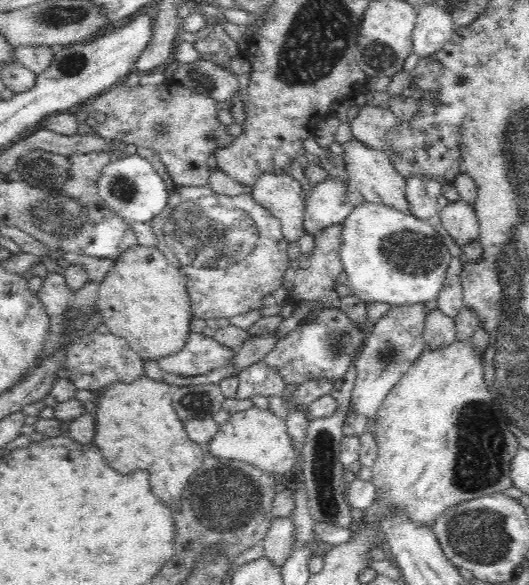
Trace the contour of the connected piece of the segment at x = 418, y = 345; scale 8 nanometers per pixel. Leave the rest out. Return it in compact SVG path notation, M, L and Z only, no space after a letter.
M408 304L392 307L384 318L374 324L354 364L356 378L351 390L348 414L354 413L370 421L377 417L382 402L427 348L423 337L426 317L424 304Z

